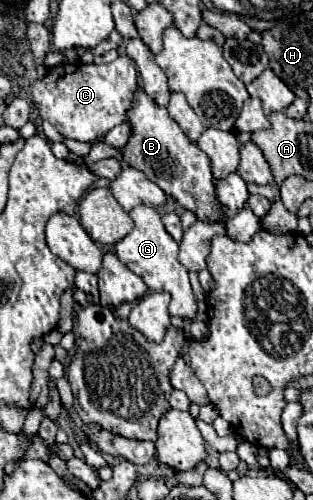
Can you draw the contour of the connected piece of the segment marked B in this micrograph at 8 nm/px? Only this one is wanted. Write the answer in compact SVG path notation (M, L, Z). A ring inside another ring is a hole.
M138 89L134 93L134 101L128 109L126 121L130 123L130 139L122 149L122 159L130 167L142 171L166 195L174 197L184 209L194 211L200 221L218 221L222 211L214 195L210 159L206 159L206 153L186 137L180 125L168 115L166 107L160 107L152 97Z

